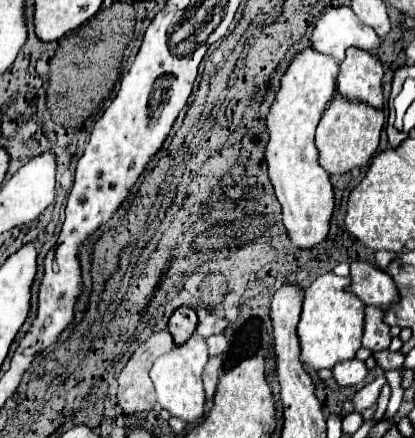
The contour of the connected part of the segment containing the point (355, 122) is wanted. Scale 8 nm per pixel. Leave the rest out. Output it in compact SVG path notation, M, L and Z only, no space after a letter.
M341 96L333 98L333 104L325 110L319 126L317 126L317 148L321 156L321 166L329 174L345 174L353 168L363 168L369 164L379 146L379 136L385 124L385 114L381 110L371 108L369 104L353 104L351 100L343 100Z

